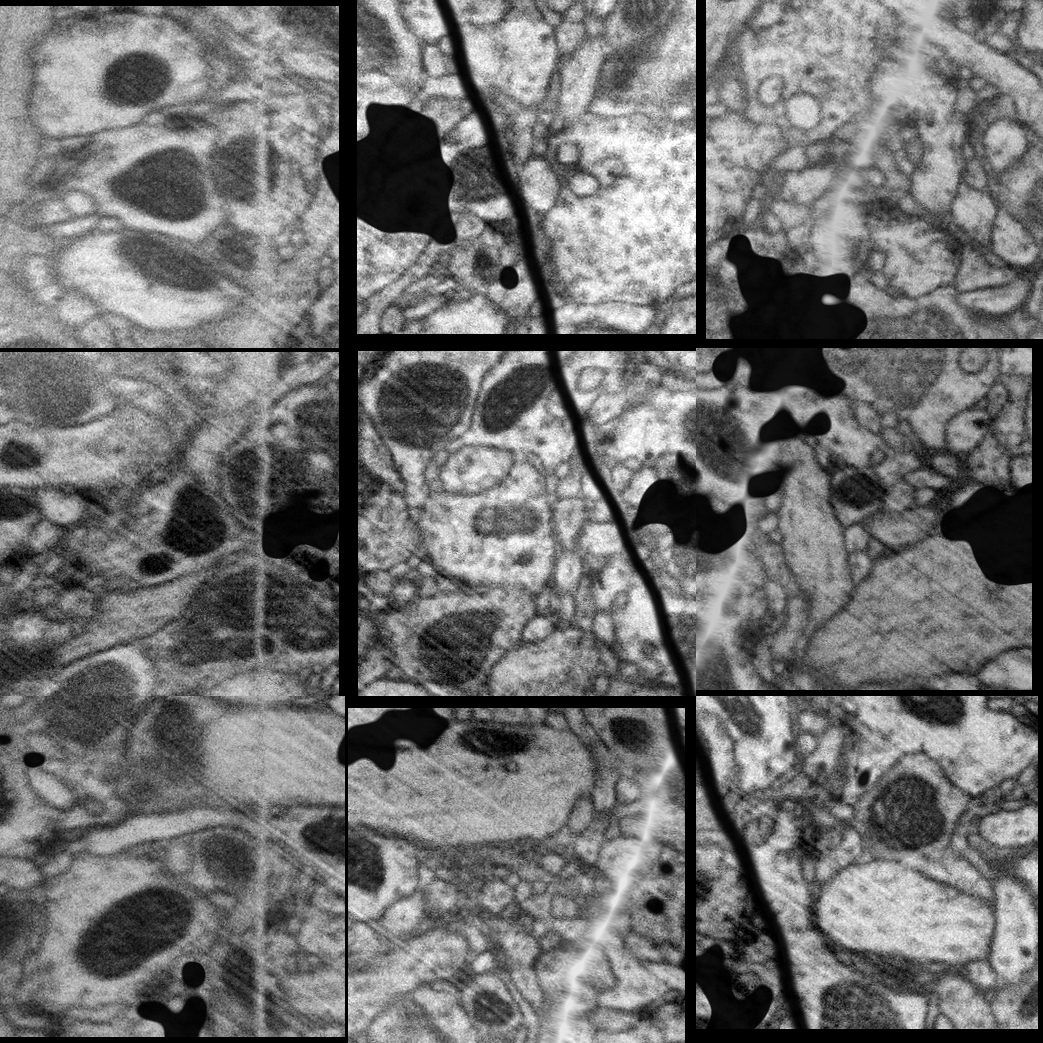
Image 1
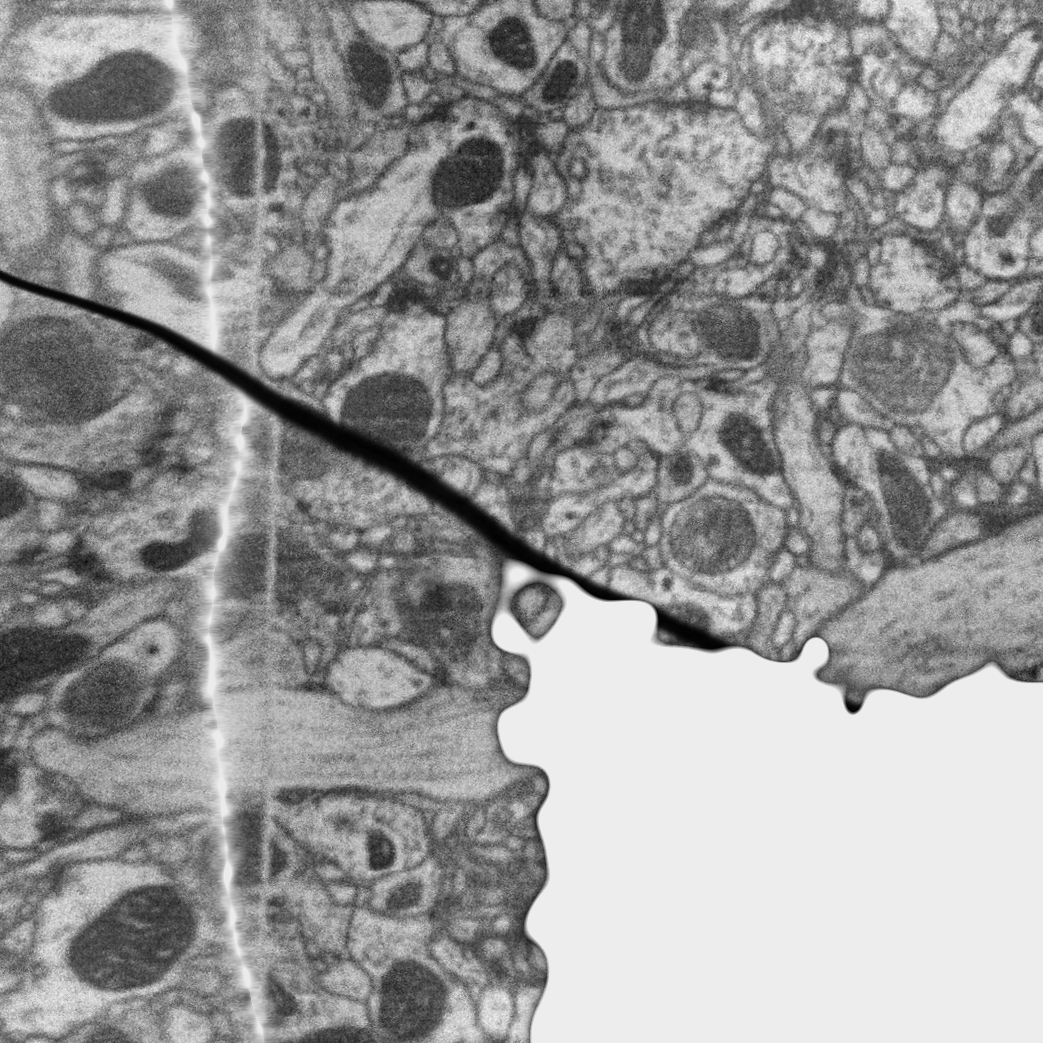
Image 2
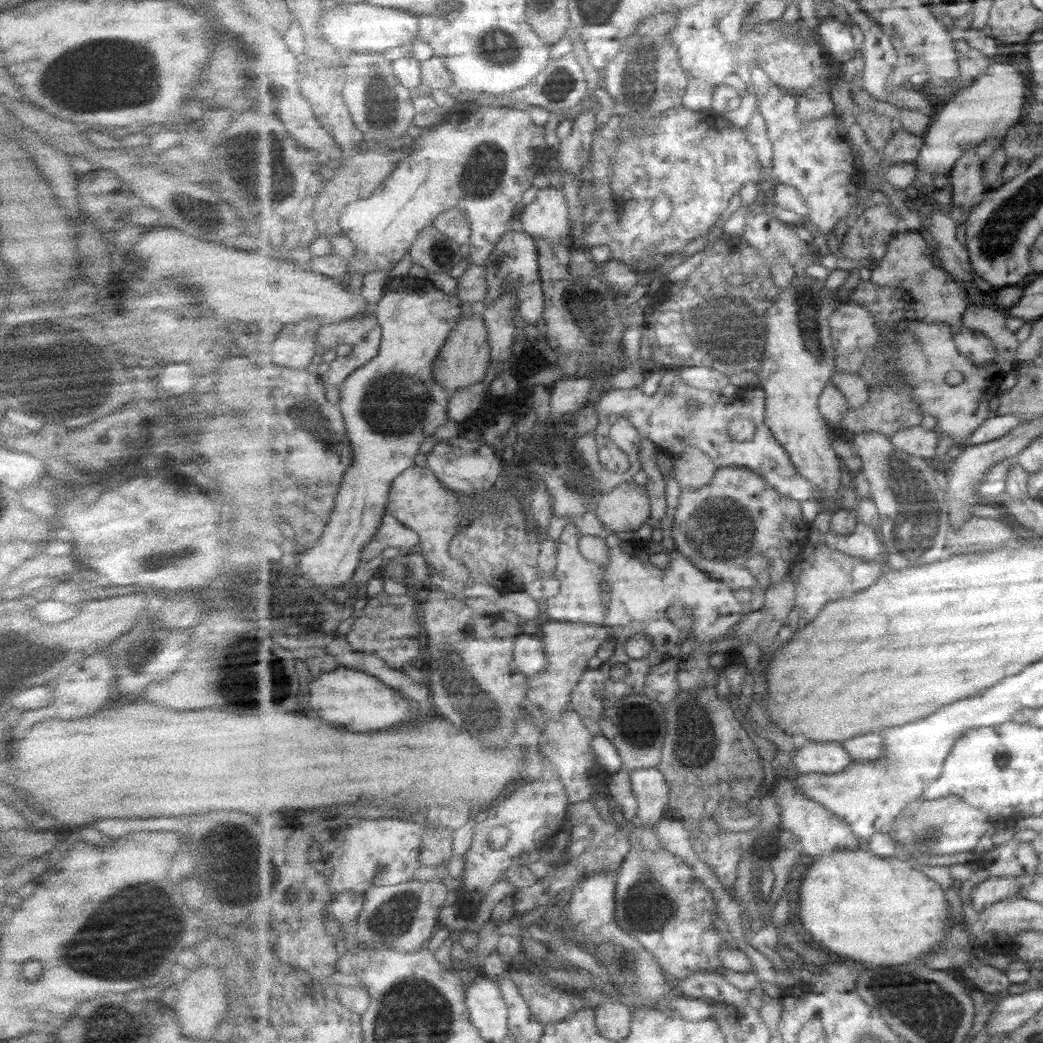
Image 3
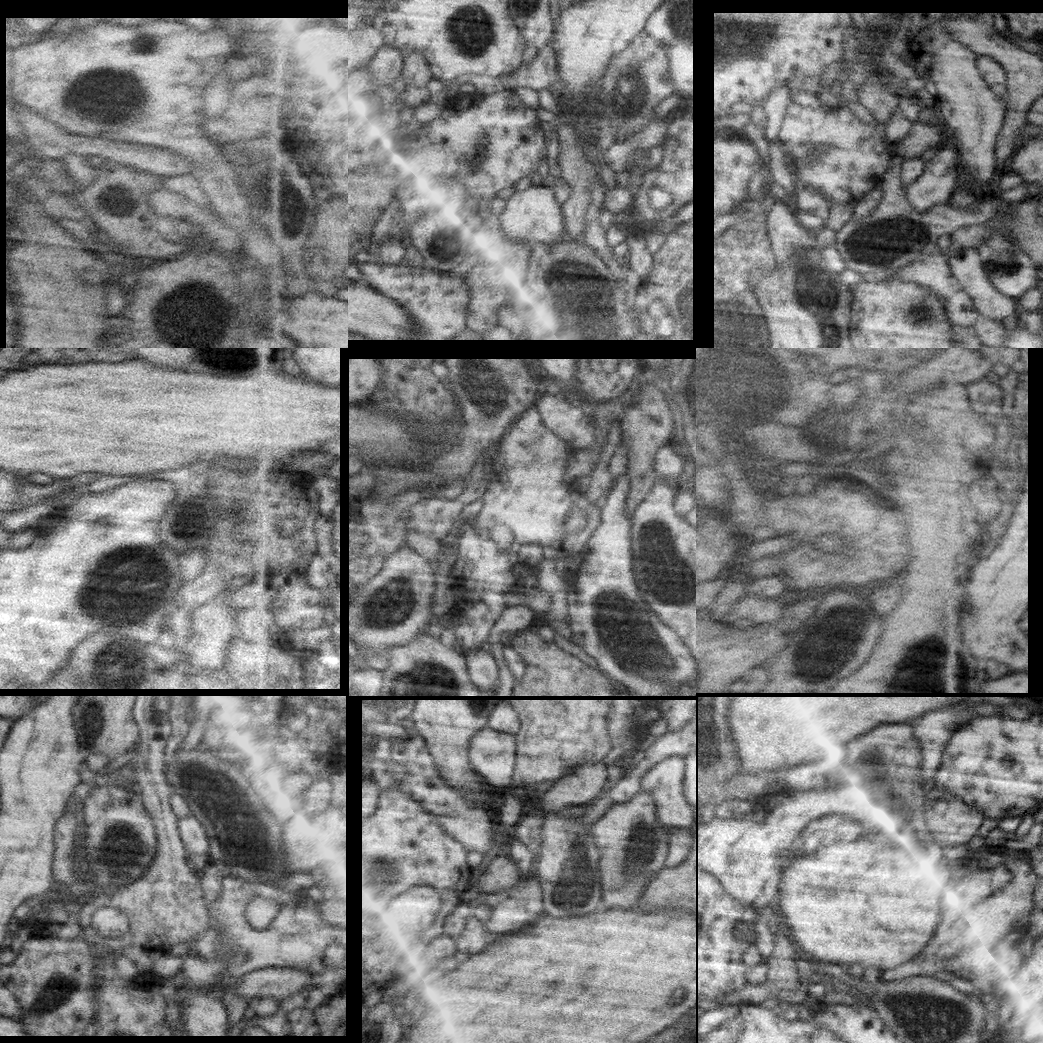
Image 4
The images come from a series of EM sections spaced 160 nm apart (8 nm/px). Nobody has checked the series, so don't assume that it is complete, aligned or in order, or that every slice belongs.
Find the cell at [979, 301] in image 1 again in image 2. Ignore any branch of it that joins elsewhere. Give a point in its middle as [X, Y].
[1023, 295]

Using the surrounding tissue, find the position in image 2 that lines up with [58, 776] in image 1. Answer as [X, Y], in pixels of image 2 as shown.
[66, 778]

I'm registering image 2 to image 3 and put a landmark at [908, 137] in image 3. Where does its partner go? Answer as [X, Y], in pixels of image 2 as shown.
[905, 132]

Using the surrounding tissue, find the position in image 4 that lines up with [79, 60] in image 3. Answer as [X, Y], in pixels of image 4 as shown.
[90, 86]

